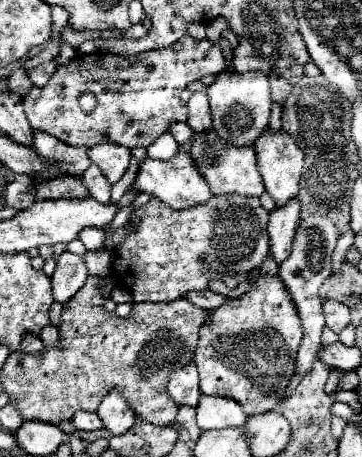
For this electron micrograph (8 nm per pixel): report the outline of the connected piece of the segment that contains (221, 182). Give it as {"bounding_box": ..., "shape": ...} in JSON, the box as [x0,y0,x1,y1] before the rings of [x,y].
{"bounding_box":[190,130,264,196],"shape":[[[206,130],[206,132],[194,132],[190,156],[192,156],[198,172],[210,184],[210,192],[214,192],[214,194],[236,192],[242,196],[260,196],[264,192],[264,182],[256,168],[252,146],[234,146],[234,144],[222,140],[216,134],[216,130]]]}

